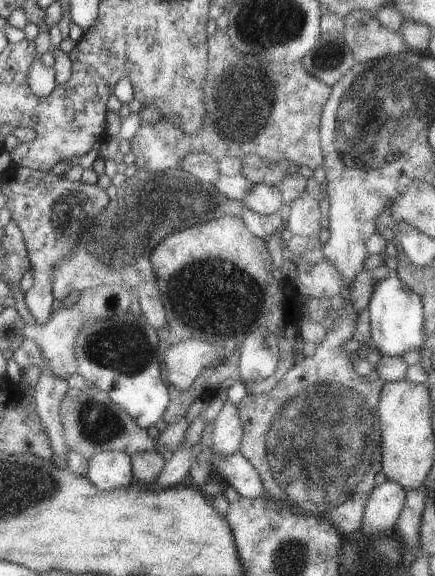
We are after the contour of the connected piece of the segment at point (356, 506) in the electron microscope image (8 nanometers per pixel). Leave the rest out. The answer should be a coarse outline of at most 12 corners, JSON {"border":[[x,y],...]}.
{"border":[[365,493],[334,508],[326,521],[342,536],[358,532],[368,498]]}

